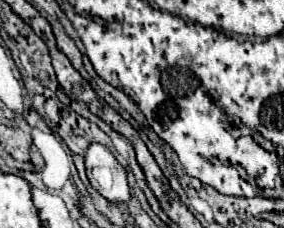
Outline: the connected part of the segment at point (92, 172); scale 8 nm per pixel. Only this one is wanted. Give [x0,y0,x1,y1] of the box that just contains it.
[85,144,131,202]

